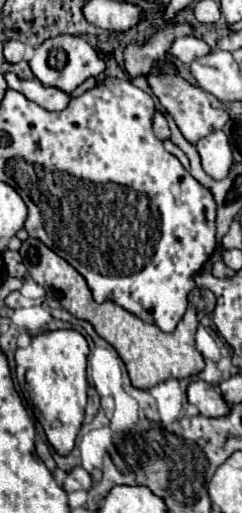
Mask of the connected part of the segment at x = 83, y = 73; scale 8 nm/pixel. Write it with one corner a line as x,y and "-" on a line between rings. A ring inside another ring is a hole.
57,35
53,39
47,39
43,41
37,49
33,49
33,55
29,59
29,67
35,75
35,79
45,85
45,87
55,87
55,89
61,89
65,93
71,93
77,85
81,85
87,77
99,77
103,71
105,71
105,61
101,59
101,55
89,47
89,43
85,43
81,37
75,37
75,35
-
53,47
61,47
65,53
67,53
67,65
63,69
51,69
49,63
47,63
47,57
49,57
49,51

